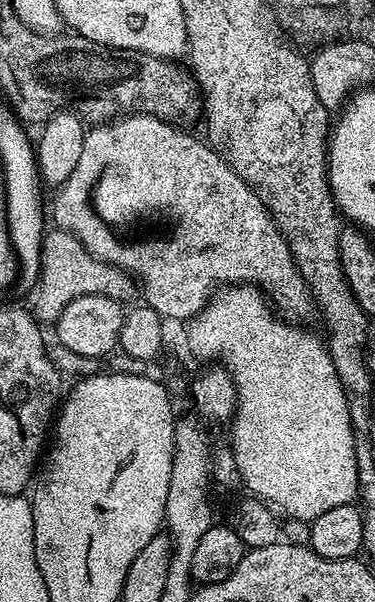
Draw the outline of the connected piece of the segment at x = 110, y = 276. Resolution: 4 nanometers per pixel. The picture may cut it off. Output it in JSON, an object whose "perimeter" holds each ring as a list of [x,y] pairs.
{"perimeter":[[[47,231],[42,238],[38,283],[32,293],[35,320],[43,325],[53,325],[60,318],[64,306],[78,296],[107,296],[119,302],[127,302],[136,296],[136,281],[130,273],[93,256],[70,232],[53,231]]]}

